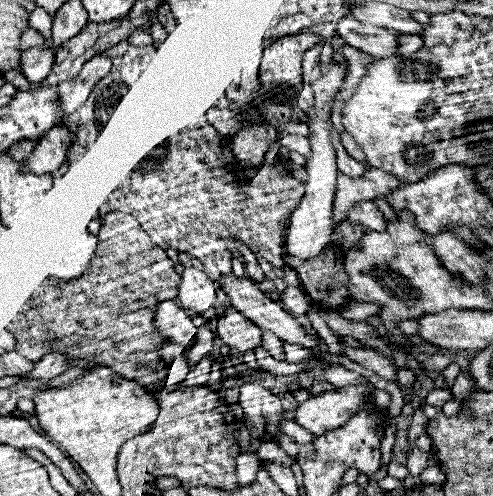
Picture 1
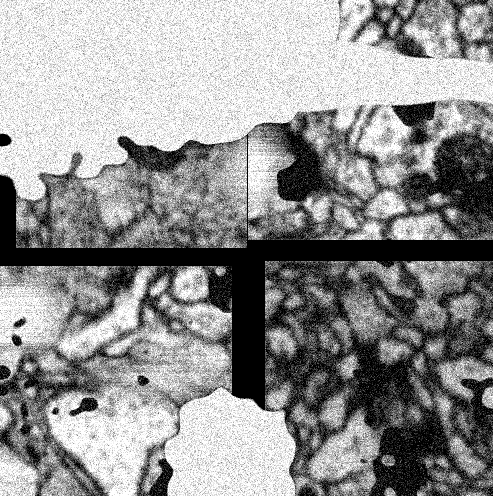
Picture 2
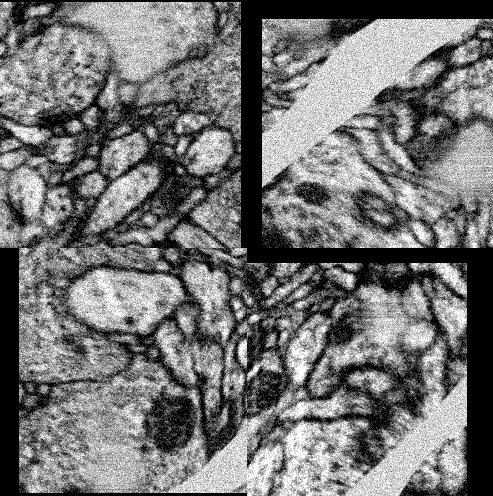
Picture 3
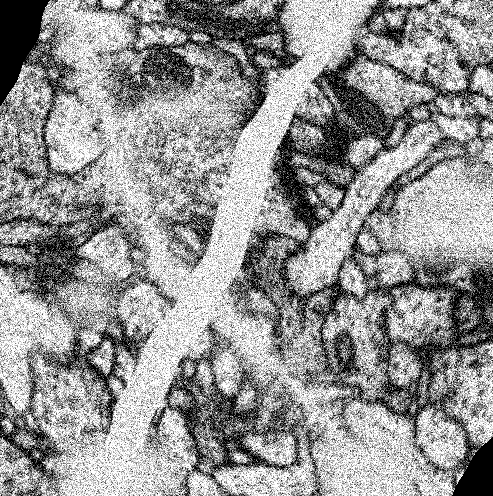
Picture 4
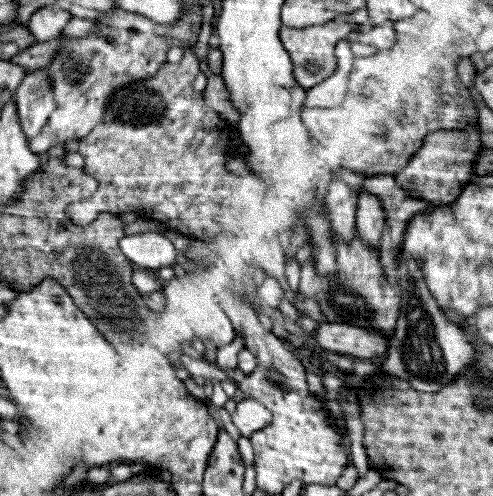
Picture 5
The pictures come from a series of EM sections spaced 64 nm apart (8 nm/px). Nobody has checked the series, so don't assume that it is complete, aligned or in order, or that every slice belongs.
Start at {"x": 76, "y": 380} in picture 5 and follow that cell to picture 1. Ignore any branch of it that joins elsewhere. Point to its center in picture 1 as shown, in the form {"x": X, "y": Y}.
{"x": 96, "y": 417}

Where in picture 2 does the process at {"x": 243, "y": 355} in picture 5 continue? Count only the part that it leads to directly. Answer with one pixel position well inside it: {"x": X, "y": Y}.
{"x": 281, "y": 342}

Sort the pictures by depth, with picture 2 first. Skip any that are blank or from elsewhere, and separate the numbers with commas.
2, 4, 1, 3, 5

